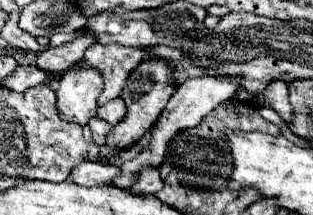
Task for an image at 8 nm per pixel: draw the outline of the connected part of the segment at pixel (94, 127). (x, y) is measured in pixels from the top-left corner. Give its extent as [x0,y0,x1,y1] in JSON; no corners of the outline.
[89,117,113,145]

